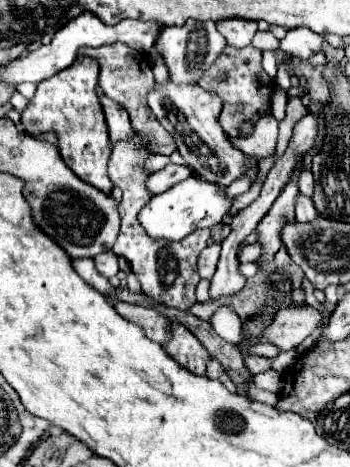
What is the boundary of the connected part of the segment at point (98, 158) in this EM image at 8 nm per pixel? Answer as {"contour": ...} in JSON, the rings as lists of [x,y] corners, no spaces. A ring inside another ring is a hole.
{"contour":[[[77,57],[69,69],[63,69],[37,85],[37,93],[33,99],[29,99],[25,111],[21,113],[21,121],[31,135],[55,131],[59,137],[57,147],[65,165],[99,191],[111,193],[113,185],[107,175],[111,141],[107,135],[105,113],[97,95],[97,79],[99,63],[95,63],[91,57]]]}

